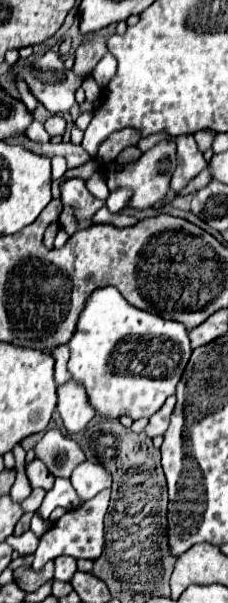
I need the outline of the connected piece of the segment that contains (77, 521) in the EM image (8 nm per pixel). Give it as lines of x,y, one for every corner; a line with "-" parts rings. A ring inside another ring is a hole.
101,490
91,500
83,502
83,506
79,506
79,510
65,512
57,522
53,522
53,526
39,540
39,548
35,552
35,562
33,562
35,570
41,570
47,564
47,560
55,560
61,554
67,554
73,558
89,558
89,560
97,560
101,556
103,544
105,544
103,518
105,518
105,512
109,506
109,492
111,490

